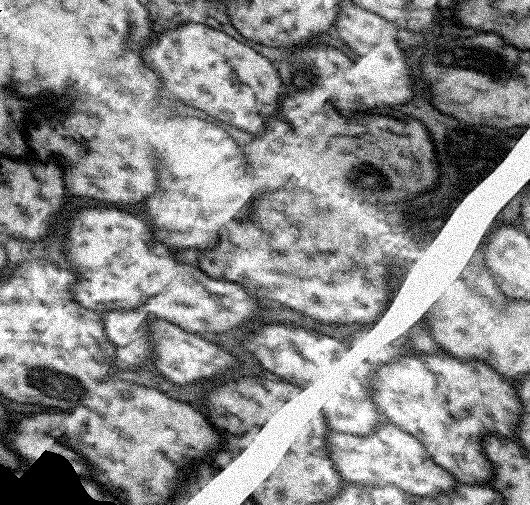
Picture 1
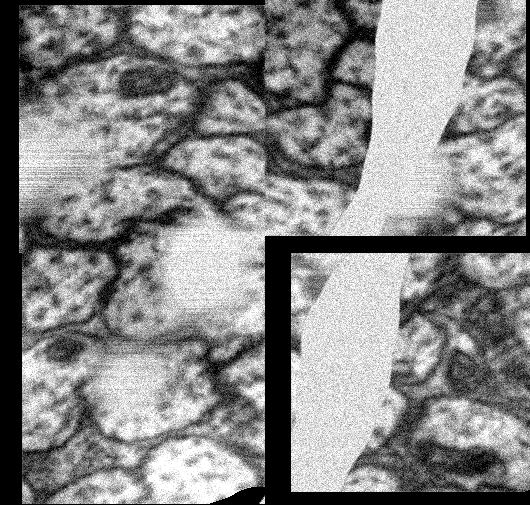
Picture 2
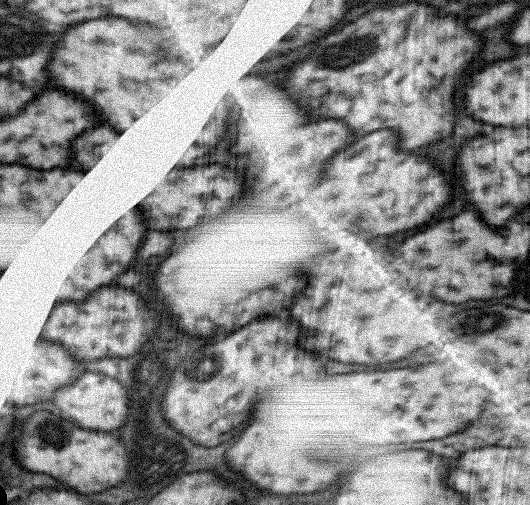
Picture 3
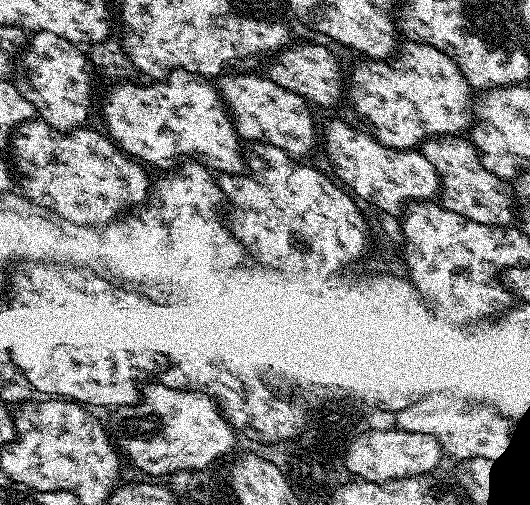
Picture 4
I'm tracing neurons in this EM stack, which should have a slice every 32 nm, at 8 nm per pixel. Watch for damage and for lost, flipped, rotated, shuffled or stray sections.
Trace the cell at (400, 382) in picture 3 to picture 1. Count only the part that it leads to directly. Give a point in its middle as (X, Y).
(207, 69)

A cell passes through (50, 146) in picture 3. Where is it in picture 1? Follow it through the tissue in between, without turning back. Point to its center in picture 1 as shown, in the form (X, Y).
(389, 453)

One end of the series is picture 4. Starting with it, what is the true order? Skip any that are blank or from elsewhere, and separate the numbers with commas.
4, 2, 1, 3

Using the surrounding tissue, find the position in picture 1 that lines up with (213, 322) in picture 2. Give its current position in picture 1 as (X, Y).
(259, 149)

